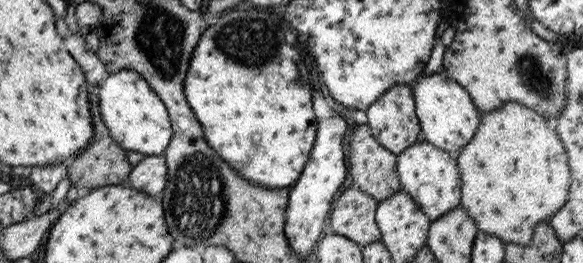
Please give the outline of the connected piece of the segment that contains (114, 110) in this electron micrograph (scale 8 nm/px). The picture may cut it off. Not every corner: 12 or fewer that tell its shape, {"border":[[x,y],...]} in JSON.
{"border":[[135,71],[97,84],[98,109],[124,150],[163,154],[164,104]]}

